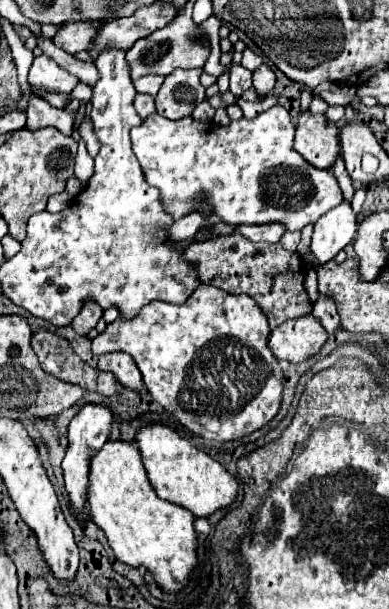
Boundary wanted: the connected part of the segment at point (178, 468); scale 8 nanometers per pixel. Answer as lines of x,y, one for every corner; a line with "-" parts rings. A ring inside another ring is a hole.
148,423
140,427
136,443
142,453
142,463
148,473
148,481
158,497
186,507
196,517
208,517
220,507
228,507
238,491
236,477
232,477
218,461
204,451
190,445
176,431
162,423

